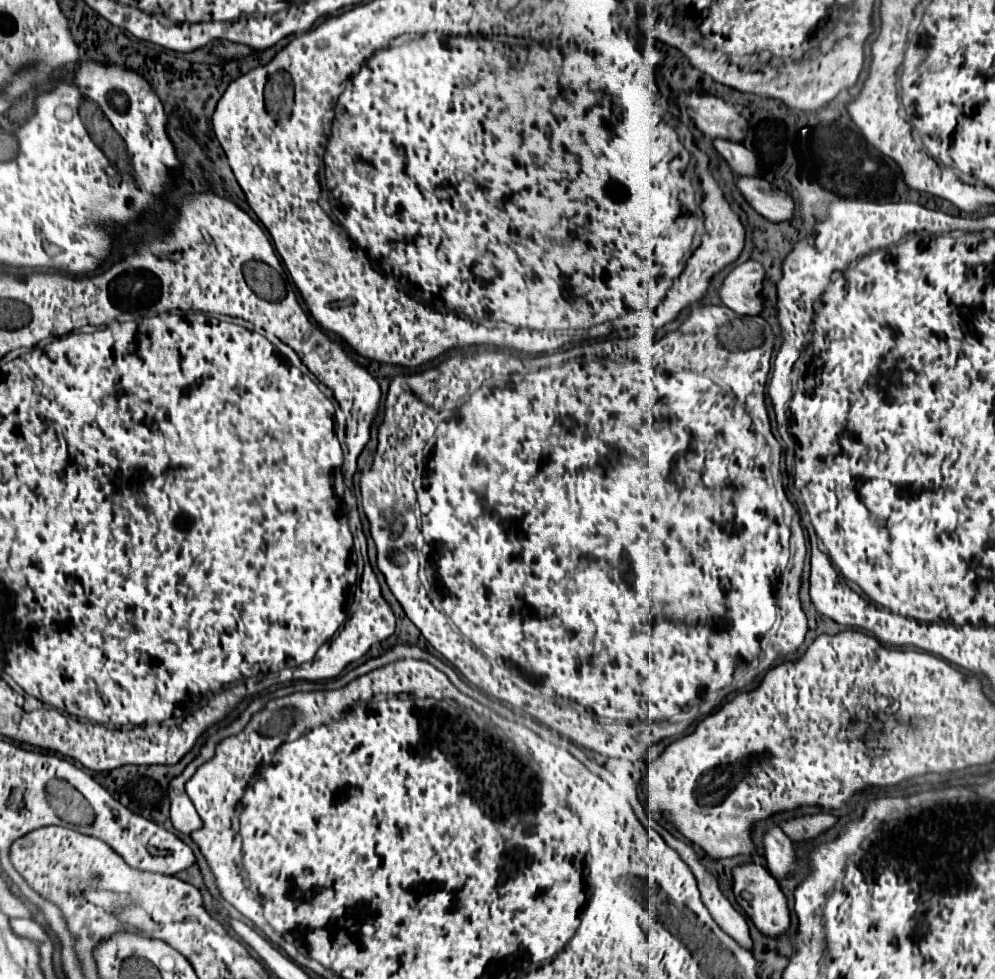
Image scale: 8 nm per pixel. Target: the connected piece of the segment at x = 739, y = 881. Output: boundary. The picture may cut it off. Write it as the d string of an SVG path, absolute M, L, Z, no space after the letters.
M744 864L734 870L734 894L736 902L740 908L748 914L748 918L754 922L754 926L770 936L770 938L782 938L786 936L790 928L790 912L788 912L788 902L786 896L782 894L778 882L770 876L770 872L762 866L756 864Z

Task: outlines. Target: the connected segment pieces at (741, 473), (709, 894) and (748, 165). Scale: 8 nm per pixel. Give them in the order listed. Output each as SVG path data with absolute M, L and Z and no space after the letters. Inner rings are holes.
M700 306L700 308L692 310L692 314L680 326L680 330L672 334L672 342L670 342L672 348L666 346L668 336L664 340L660 340L658 350L654 350L654 354L650 354L650 356L632 356L632 348L628 348L628 340L598 340L598 342L592 342L592 344L576 346L576 348L566 350L566 352L542 354L542 356L516 356L516 354L506 352L506 350L480 350L474 356L452 356L446 362L442 362L440 366L430 368L426 372L400 374L390 382L390 390L388 390L386 404L384 404L386 406L386 416L384 416L384 422L380 426L380 432L378 432L378 450L376 450L376 456L374 456L372 470L366 472L360 480L362 508L364 508L364 512L370 520L370 532L372 532L372 538L376 542L376 548L378 548L378 568L386 576L386 582L388 582L392 594L396 596L396 600L402 604L406 616L422 632L422 636L428 640L428 644L436 652L440 652L452 666L456 666L460 670L460 674L470 684L480 688L484 694L488 694L496 700L502 700L502 702L510 704L516 710L522 710L522 712L530 714L532 718L536 718L538 722L542 722L544 726L554 730L554 734L560 734L565 740L572 740L570 742L574 742L575 745L578 744L577 747L588 748L588 750L583 749L587 757L601 766L605 765L606 769L608 768L607 765L611 765L613 768L614 759L617 758L640 760L640 758L646 756L646 750L652 744L660 742L662 738L682 734L694 720L700 720L700 718L708 716L730 692L742 690L746 684L753 683L752 680L755 680L762 672L766 672L770 666L774 666L776 662L792 656L800 648L800 644L804 642L804 634L808 630L806 628L806 614L800 608L800 580L802 580L804 560L807 553L806 538L800 525L799 515L789 502L782 484L781 458L783 449L781 442L775 438L771 431L768 410L764 406L764 388L766 388L766 380L768 380L768 372L770 372L770 356L772 356L772 350L774 350L774 344L776 344L776 334L772 332L770 324L762 316L744 316L742 318L740 314L732 312L726 306ZM416 467L417 469L424 469L421 478L417 478L419 473L416 476ZM424 544L428 544L430 550L432 550L428 557L421 552L421 547ZM433 568L436 570L436 576L438 576L438 582L440 582L444 594L441 594L438 588L434 586L434 576L426 573L433 572ZM534 690L540 690L544 698L536 698Z
M656 828L656 832L664 838L664 842L674 848L680 858L688 864L690 872L694 874L696 882L698 882L698 890L700 890L700 898L704 902L704 906L708 908L710 916L716 920L716 924L720 924L720 928L724 928L724 932L728 932L728 936L732 936L742 948L752 950L752 938L748 932L748 924L746 918L736 912L732 908L732 904L726 900L726 896L720 892L718 882L714 880L714 876L698 862L696 852L692 850L692 846L688 846L686 842L680 842L678 838L674 838L666 828Z
M718 138L718 140L714 140L714 148L730 164L730 168L736 176L758 176L756 154L750 152L748 148L744 148L742 144Z

